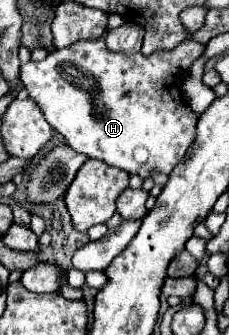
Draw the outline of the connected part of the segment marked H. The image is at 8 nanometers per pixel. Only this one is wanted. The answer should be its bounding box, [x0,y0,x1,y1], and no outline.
[20,39,204,179]

